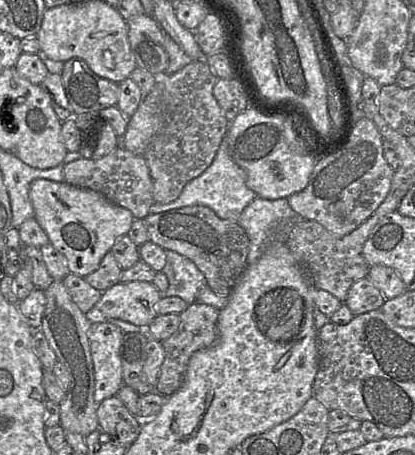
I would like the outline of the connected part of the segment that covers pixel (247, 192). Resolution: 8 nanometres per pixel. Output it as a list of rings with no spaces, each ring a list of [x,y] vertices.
[[[226,133],[210,166],[201,175],[189,181],[176,200],[167,204],[154,203],[150,207],[150,214],[191,205],[204,205],[212,209],[221,219],[238,222],[243,210],[256,197],[257,194],[246,185],[246,172],[229,155]]]

